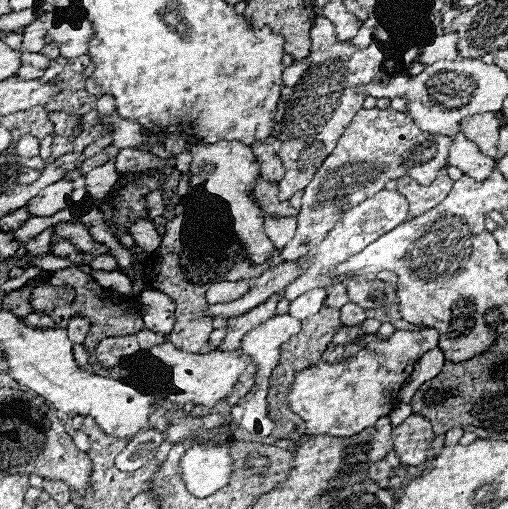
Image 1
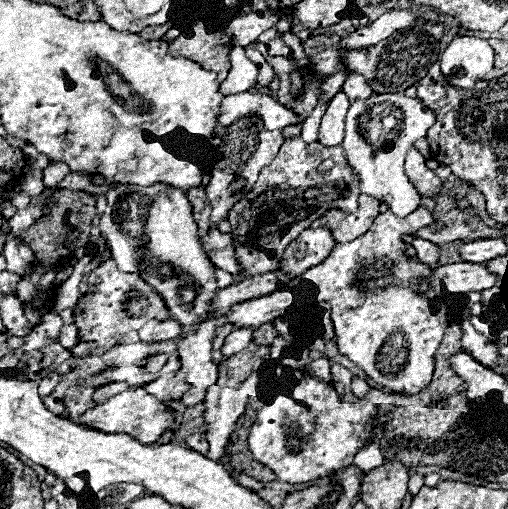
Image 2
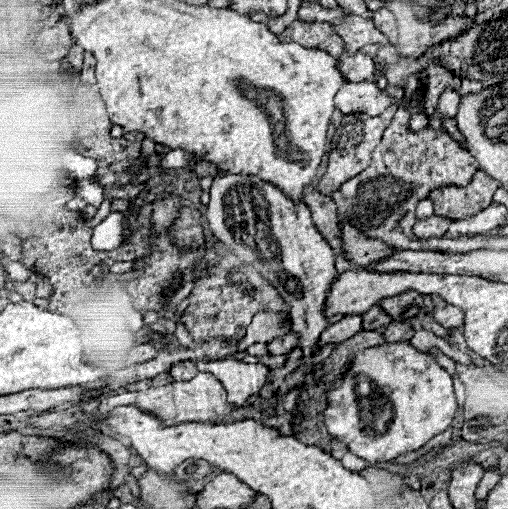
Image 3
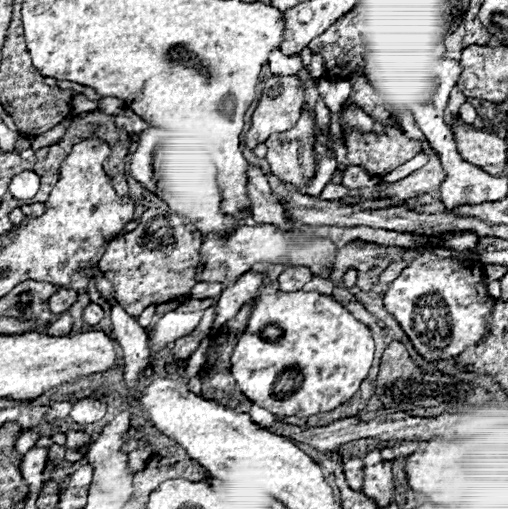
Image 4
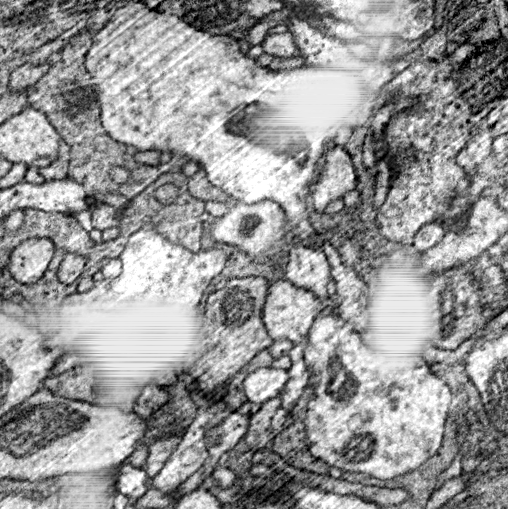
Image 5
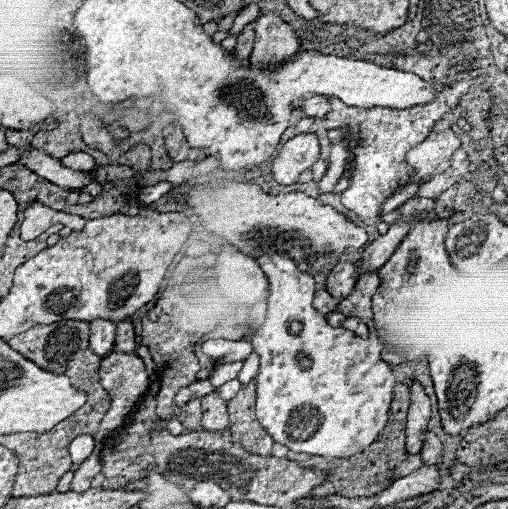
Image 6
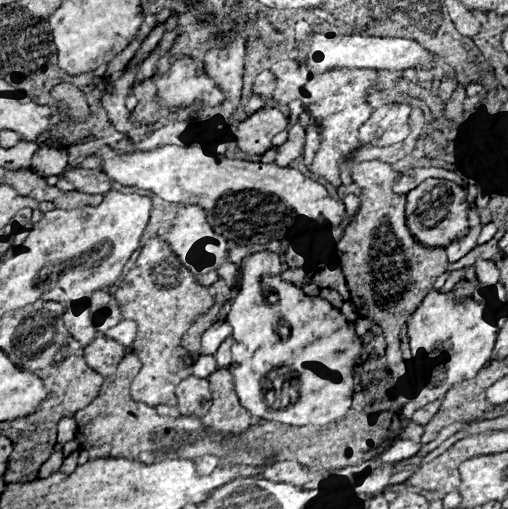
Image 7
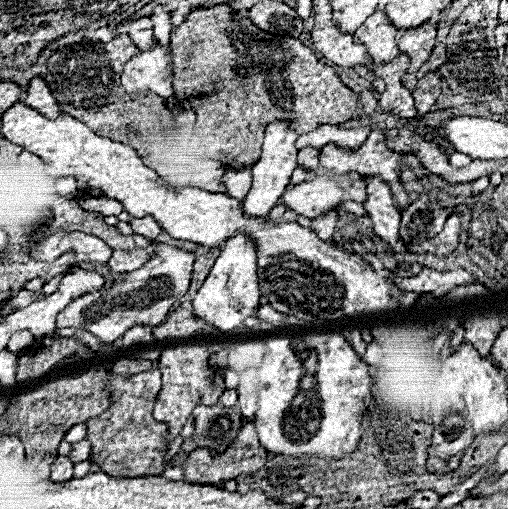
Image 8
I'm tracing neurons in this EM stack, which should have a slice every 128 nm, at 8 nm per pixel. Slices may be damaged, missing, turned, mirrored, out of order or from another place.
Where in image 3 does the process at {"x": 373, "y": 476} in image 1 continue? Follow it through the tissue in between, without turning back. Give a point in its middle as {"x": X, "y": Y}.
{"x": 441, "y": 504}

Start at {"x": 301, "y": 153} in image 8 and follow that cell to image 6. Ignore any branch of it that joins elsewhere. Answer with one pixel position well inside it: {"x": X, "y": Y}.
{"x": 318, "y": 107}

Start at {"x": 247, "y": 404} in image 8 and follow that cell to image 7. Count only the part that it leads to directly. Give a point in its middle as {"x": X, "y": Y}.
{"x": 223, "y": 357}

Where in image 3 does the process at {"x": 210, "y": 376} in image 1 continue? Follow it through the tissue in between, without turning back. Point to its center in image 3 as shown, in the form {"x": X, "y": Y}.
{"x": 204, "y": 399}

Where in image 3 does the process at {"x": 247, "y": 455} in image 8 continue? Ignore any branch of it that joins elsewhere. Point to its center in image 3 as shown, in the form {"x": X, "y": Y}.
{"x": 310, "y": 427}

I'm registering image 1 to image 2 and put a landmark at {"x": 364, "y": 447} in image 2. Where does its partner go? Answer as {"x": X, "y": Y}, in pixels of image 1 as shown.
{"x": 393, "y": 410}

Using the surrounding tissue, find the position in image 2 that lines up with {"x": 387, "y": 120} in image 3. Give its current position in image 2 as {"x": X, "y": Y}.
{"x": 275, "y": 139}

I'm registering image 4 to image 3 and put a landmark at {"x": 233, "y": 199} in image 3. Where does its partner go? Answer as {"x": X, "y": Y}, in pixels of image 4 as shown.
{"x": 155, "y": 148}

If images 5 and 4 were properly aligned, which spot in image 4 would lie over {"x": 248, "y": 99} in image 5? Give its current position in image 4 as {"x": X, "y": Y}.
{"x": 182, "y": 36}

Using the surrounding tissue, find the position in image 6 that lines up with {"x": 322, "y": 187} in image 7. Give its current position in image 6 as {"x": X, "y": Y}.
{"x": 354, "y": 223}

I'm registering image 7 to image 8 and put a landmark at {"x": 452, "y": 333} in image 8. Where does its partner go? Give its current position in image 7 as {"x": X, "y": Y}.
{"x": 428, "y": 303}

